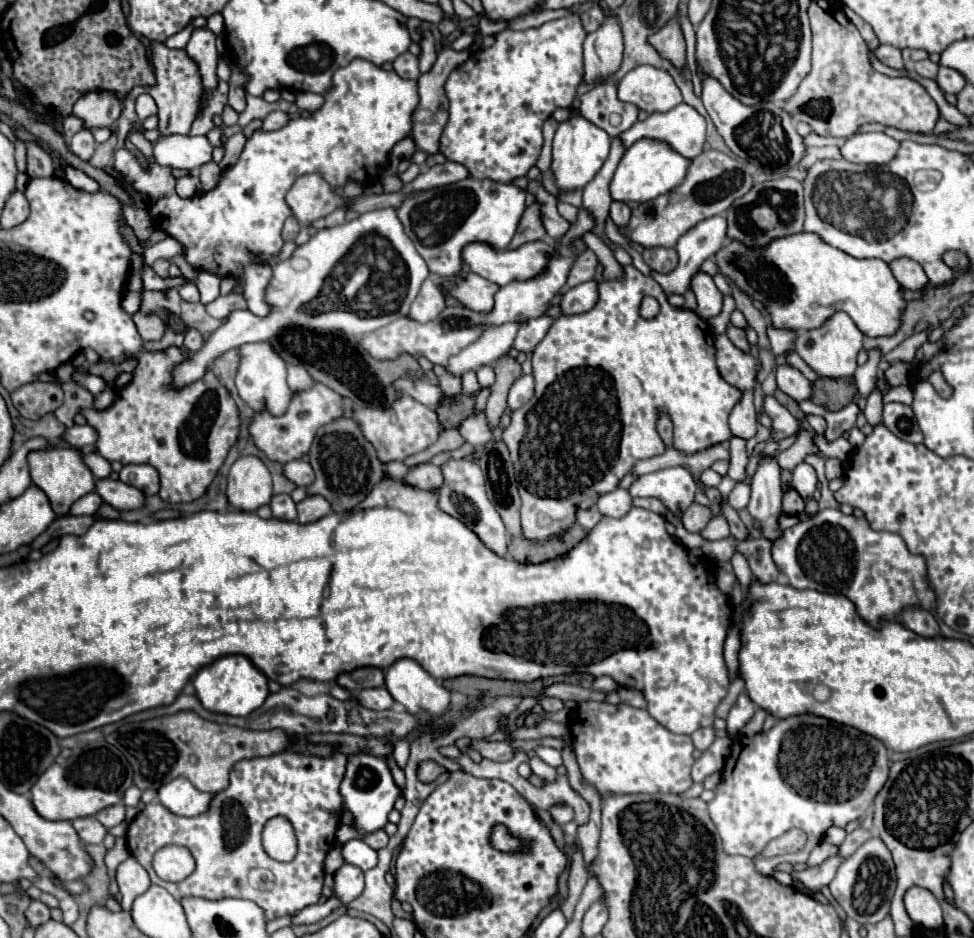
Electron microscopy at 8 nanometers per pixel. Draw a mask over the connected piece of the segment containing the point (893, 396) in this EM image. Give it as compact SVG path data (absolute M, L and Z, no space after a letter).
M898 385L898 387L892 387L884 397L882 397L884 403L890 403L890 401L898 401L898 403L906 403L910 405L912 403L912 389L908 385Z

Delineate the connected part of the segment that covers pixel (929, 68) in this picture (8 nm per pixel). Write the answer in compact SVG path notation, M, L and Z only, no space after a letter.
M926 59L926 61L918 61L918 63L914 63L914 71L916 71L920 77L936 79L936 75L938 75L938 65L932 63L930 59Z

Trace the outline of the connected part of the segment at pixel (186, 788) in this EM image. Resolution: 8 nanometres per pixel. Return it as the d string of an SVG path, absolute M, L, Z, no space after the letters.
M178 777L174 781L170 781L168 785L160 787L158 791L158 799L160 803L170 809L176 815L184 815L184 817L192 817L192 815L200 815L208 809L210 801L214 795L204 793L200 789L196 789L188 779Z

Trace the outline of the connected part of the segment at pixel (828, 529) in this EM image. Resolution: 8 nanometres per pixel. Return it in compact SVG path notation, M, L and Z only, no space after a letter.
M822 509L814 517L784 531L772 545L776 567L788 575L796 589L816 589L822 593L842 593L870 625L882 617L894 619L904 607L934 609L932 593L924 589L924 557L912 557L904 539L896 533L874 531L868 521L844 515L838 509Z

